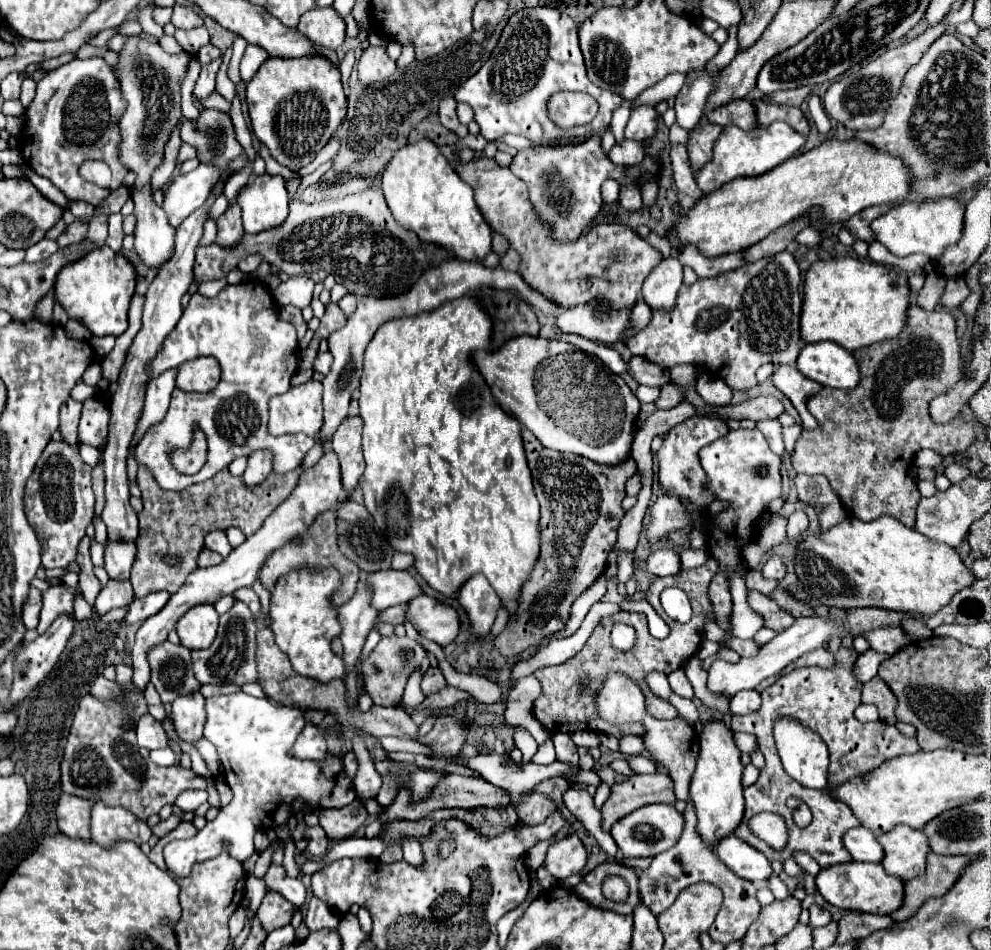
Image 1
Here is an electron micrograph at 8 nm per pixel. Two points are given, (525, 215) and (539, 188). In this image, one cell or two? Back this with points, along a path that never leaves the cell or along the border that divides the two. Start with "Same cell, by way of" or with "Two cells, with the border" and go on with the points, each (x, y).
Two cells, with the border (522, 179), (528, 186), (529, 200), (532, 201), (533, 208), (536, 208), (538, 215), (543, 217), (544, 223)

